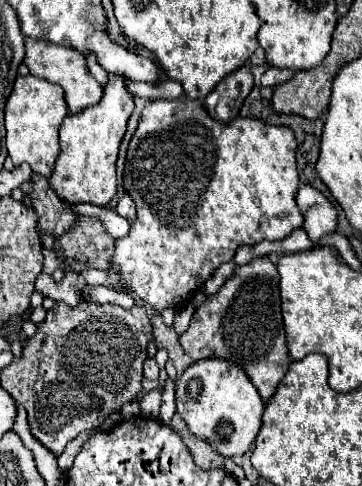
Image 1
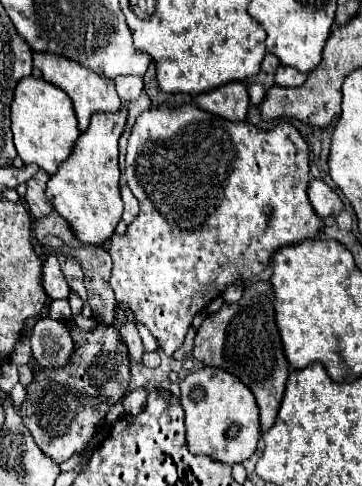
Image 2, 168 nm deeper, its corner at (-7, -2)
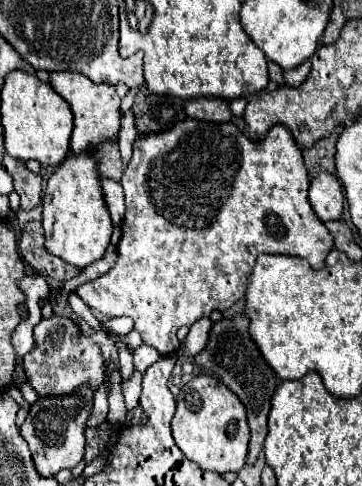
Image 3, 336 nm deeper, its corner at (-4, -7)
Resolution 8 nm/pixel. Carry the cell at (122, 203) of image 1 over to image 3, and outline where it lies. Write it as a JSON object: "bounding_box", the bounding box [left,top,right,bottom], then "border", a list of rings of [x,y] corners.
{"bounding_box":[102,179,126,227],"border":[[[102,179],[102,193],[112,217],[112,223],[116,227],[122,225],[124,221],[124,211],[126,211],[126,203],[124,203],[124,193],[122,193],[122,185],[112,181],[112,179]]]}

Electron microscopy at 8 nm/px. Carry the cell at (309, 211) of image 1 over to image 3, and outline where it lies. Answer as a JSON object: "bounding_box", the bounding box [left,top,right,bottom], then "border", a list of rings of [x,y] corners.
{"bounding_box":[308,173,344,221],"border":[[[320,173],[310,181],[310,193],[308,193],[310,205],[320,221],[336,221],[342,217],[342,205],[344,195],[338,179],[330,173]]]}

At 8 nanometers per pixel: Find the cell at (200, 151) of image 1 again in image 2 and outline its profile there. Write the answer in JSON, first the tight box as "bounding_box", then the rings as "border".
{"bounding_box":[111,104,323,356],"border":[[[195,104],[181,106],[177,110],[147,110],[137,118],[137,124],[133,126],[133,134],[129,138],[127,146],[127,160],[125,160],[125,172],[127,172],[127,184],[135,198],[139,200],[139,216],[127,226],[127,232],[123,236],[115,234],[111,238],[111,258],[113,258],[113,272],[111,272],[111,288],[115,292],[115,300],[123,306],[127,306],[135,322],[145,324],[151,334],[157,338],[159,348],[171,356],[181,344],[183,338],[191,326],[193,316],[203,310],[211,300],[221,296],[229,284],[235,284],[239,278],[249,280],[257,274],[261,274],[273,256],[275,250],[297,244],[305,238],[317,238],[323,220],[315,214],[309,198],[307,198],[307,184],[309,184],[309,148],[307,142],[301,138],[299,130],[293,128],[289,122],[279,122],[273,130],[259,130],[249,122],[231,122],[223,120],[215,114],[209,114],[205,110],[199,110]]]}

